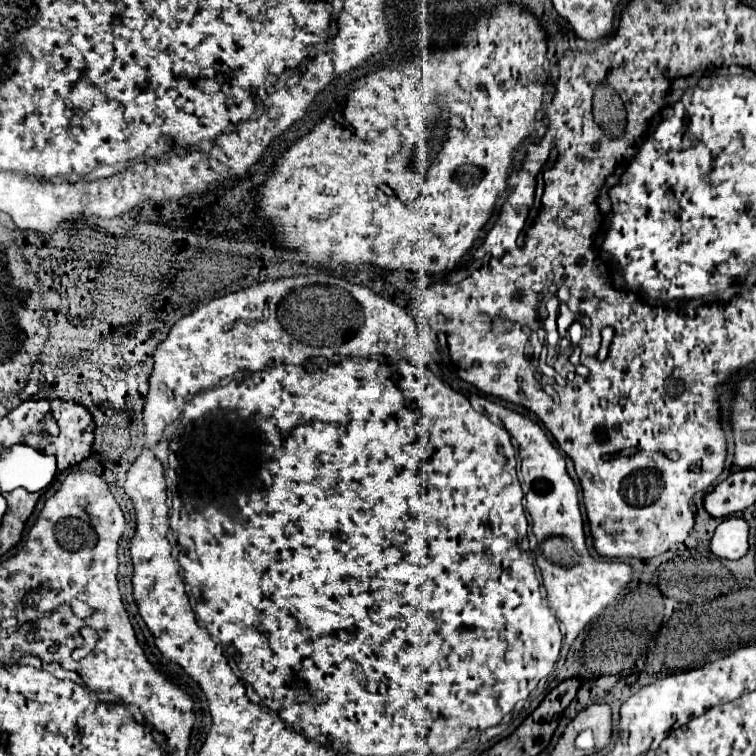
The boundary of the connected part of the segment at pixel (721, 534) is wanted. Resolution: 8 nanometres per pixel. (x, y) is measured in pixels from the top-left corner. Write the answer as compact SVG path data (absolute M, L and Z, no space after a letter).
M731 516L723 520L713 538L711 538L711 552L719 558L739 560L749 550L749 524L739 516Z

